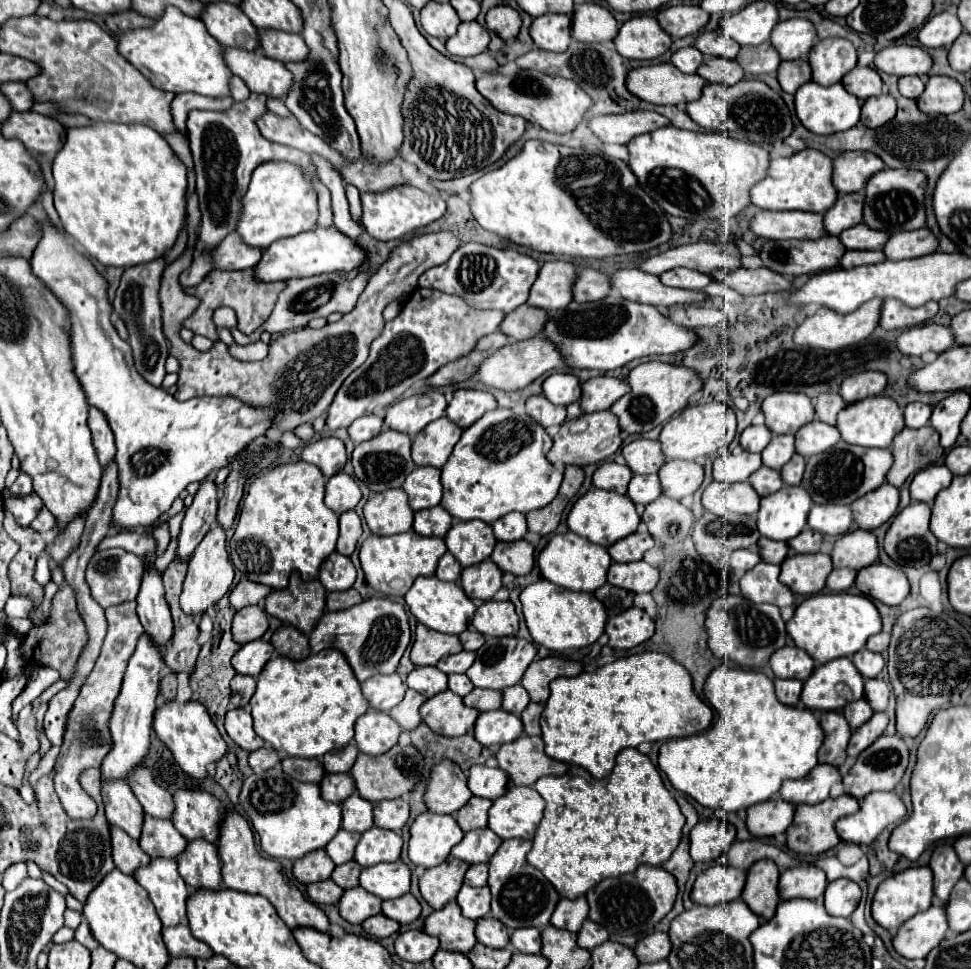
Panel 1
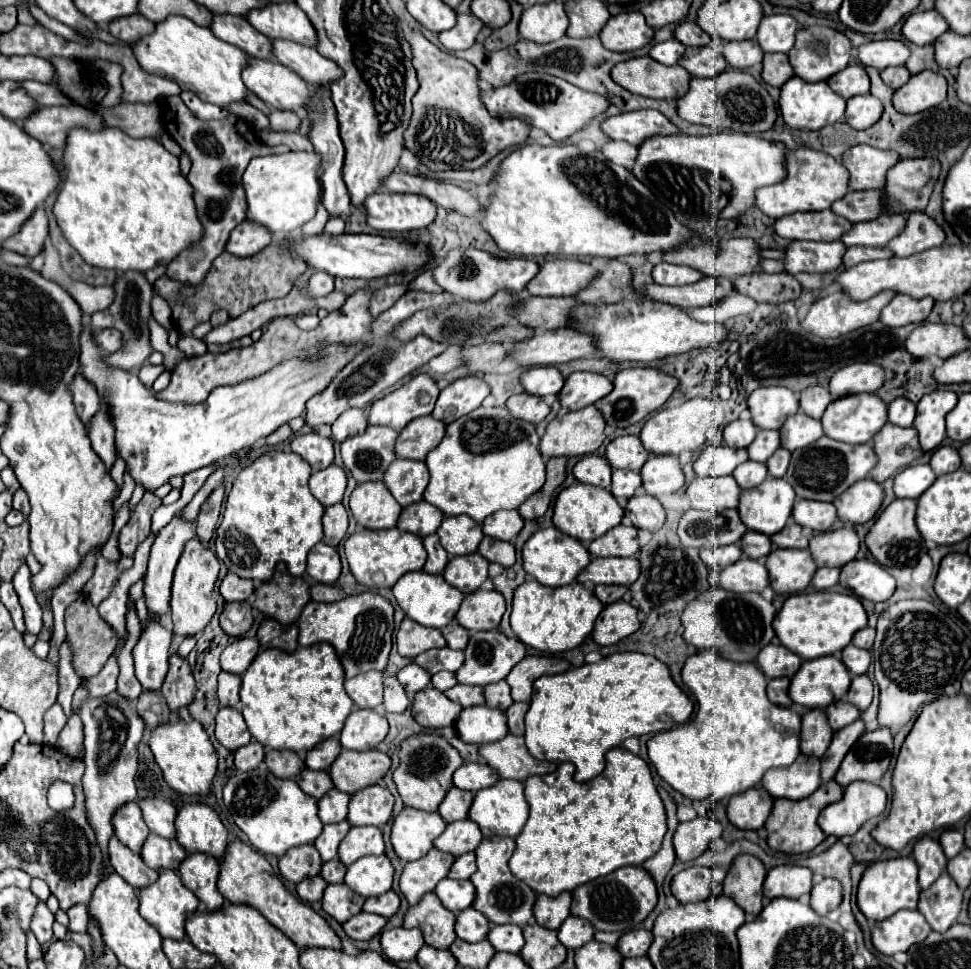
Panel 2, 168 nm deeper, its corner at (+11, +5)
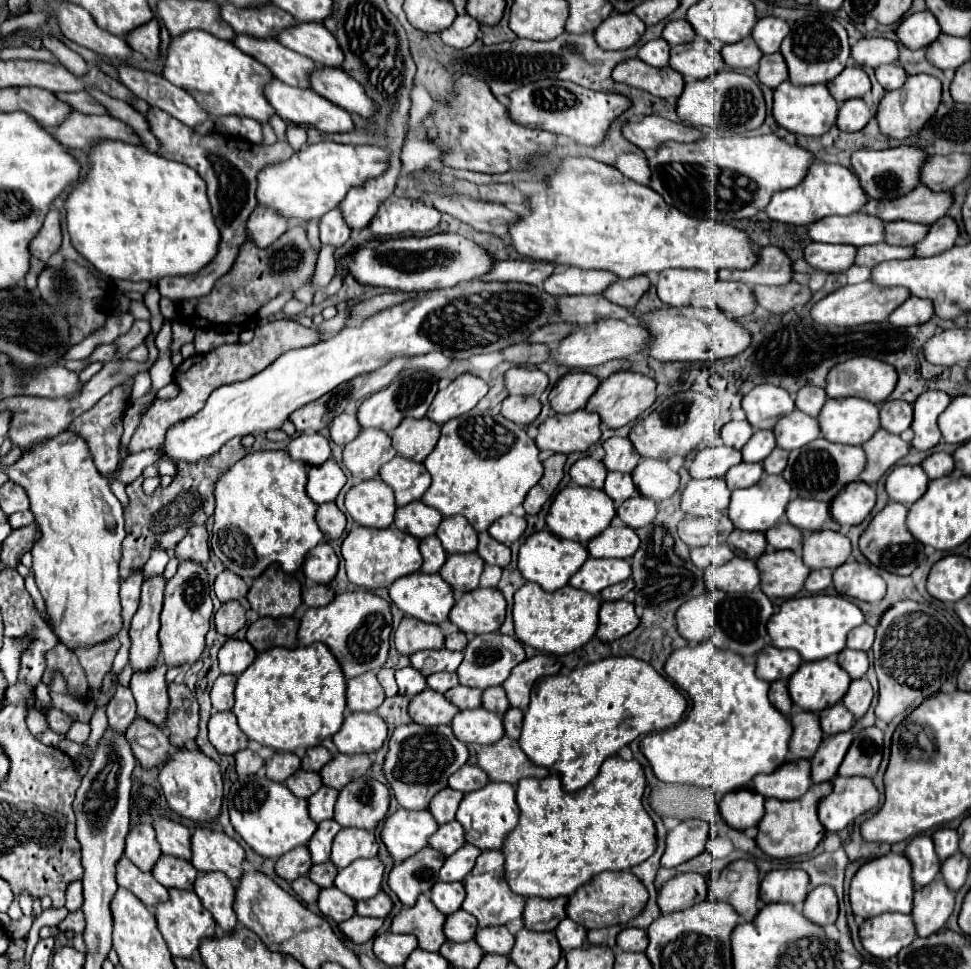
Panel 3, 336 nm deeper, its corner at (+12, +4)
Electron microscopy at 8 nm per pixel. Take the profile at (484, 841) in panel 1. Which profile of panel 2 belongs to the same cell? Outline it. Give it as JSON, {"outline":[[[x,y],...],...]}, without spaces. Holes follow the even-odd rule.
{"outline":[[[461,820],[461,822],[447,824],[445,832],[435,840],[435,848],[449,852],[453,856],[461,856],[473,852],[481,840],[483,834],[479,826],[473,824],[473,820]]]}

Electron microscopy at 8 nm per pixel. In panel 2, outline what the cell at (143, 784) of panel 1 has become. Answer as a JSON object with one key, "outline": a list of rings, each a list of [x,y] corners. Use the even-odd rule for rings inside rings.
{"outline":[[[141,798],[137,800],[143,820],[149,826],[151,832],[157,832],[159,836],[173,838],[175,836],[175,826],[173,820],[177,816],[177,808],[165,800],[165,798]]]}

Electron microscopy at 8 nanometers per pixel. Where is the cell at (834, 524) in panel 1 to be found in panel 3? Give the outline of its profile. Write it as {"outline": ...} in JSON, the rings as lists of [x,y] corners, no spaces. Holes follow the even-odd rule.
{"outline":[[[792,499],[786,509],[786,519],[804,531],[818,531],[822,529],[824,521],[830,518],[830,505],[824,501],[804,501]]]}

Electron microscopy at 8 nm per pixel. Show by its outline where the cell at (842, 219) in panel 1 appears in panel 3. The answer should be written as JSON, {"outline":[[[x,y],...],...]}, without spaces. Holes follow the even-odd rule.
{"outline":[[[918,185],[910,195],[904,195],[894,201],[876,201],[870,199],[868,205],[864,205],[864,213],[876,215],[882,221],[914,221],[914,223],[926,223],[932,225],[938,219],[942,219],[948,209],[954,203],[952,191],[932,191],[926,185]]]}

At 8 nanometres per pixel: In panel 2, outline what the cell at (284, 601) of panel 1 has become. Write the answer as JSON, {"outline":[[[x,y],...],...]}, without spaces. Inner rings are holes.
{"outline":[[[277,564],[273,578],[255,588],[253,606],[281,624],[295,624],[309,600],[309,584],[291,576],[285,564]]]}

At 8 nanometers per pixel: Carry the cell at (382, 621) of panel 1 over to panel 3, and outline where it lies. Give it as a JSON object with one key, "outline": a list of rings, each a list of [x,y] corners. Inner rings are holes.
{"outline":[[[346,591],[336,595],[334,601],[326,607],[306,609],[298,631],[298,641],[300,645],[312,645],[314,641],[328,645],[332,655],[338,659],[346,679],[352,679],[366,671],[384,667],[388,659],[390,631],[392,615],[388,601],[370,591]]]}

